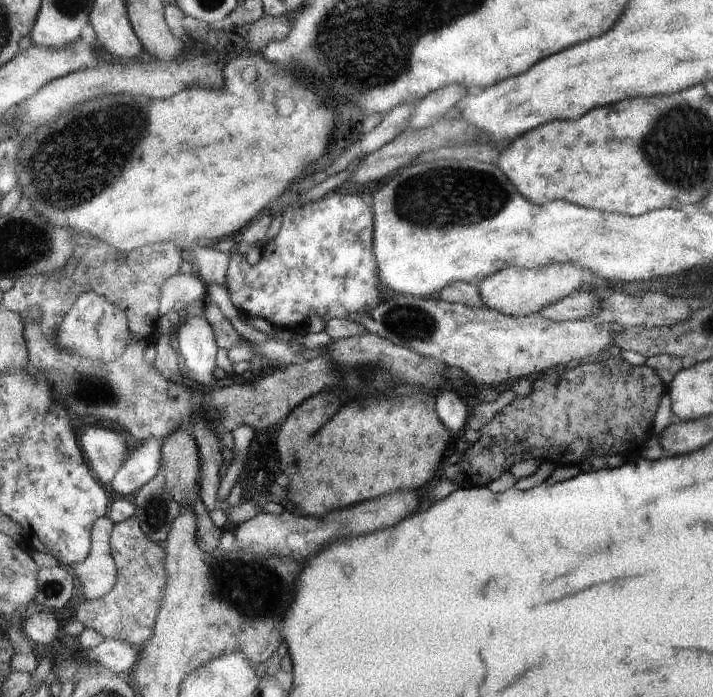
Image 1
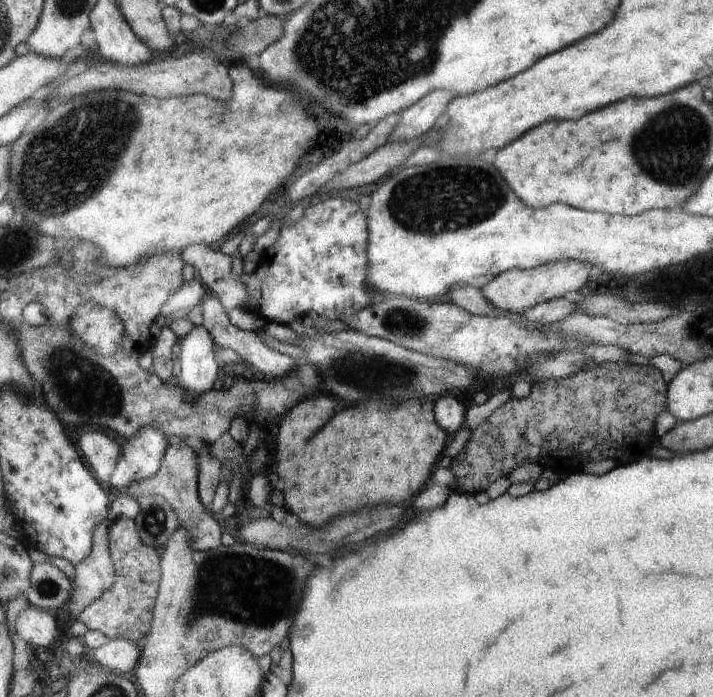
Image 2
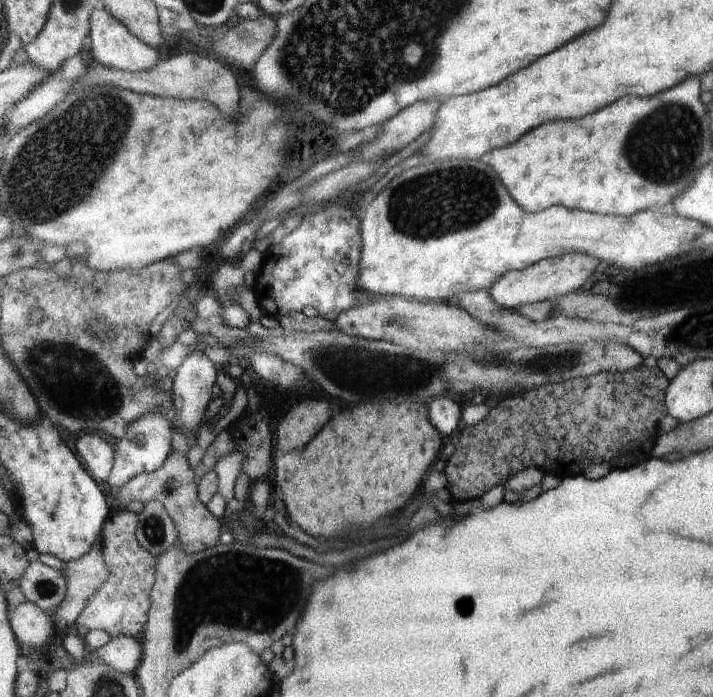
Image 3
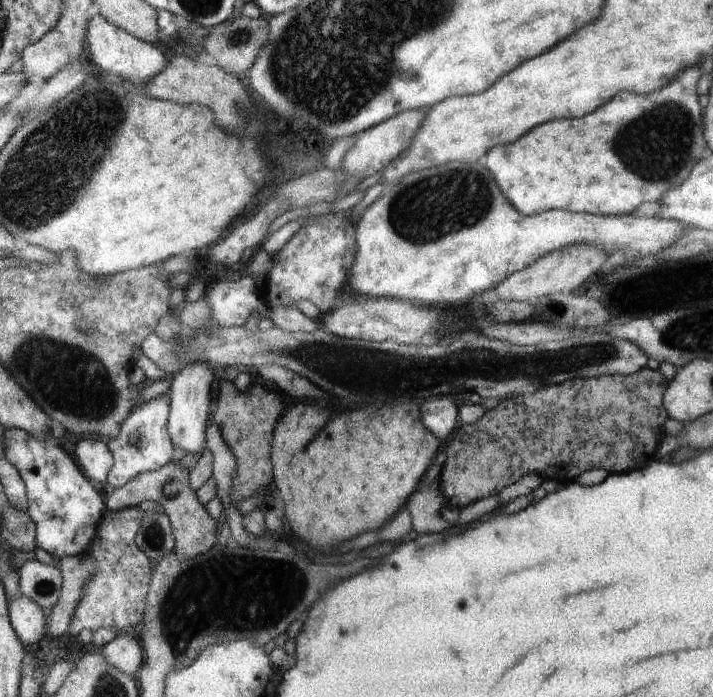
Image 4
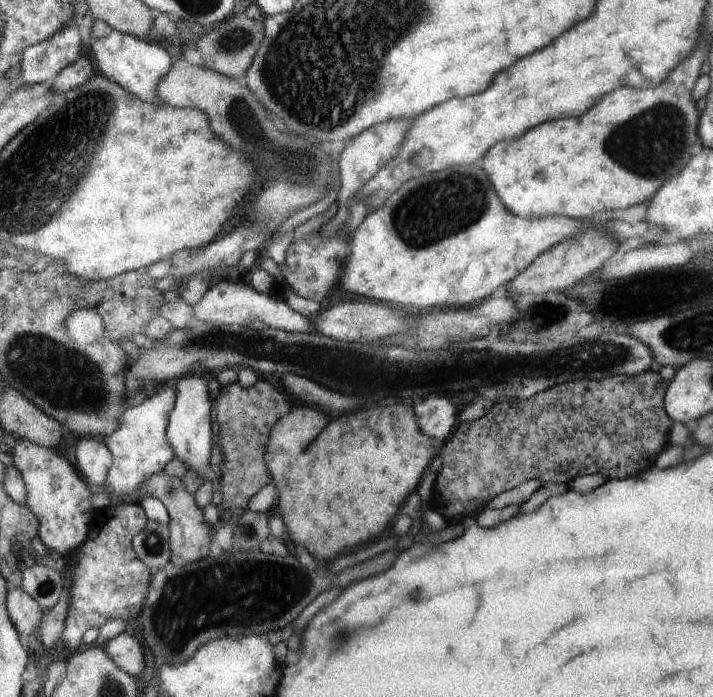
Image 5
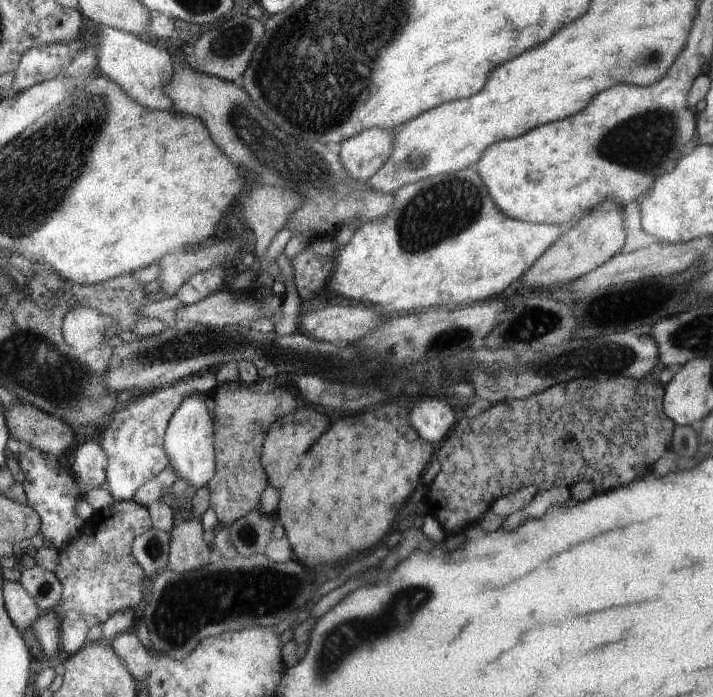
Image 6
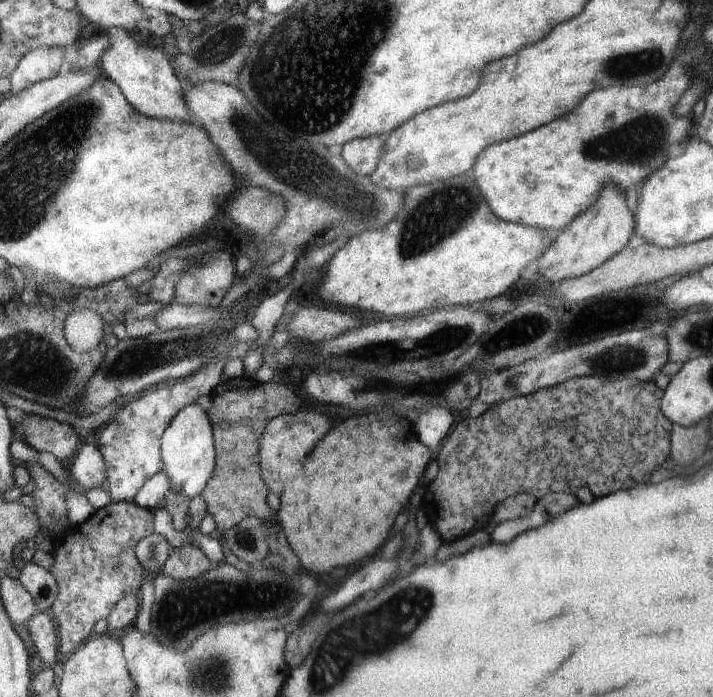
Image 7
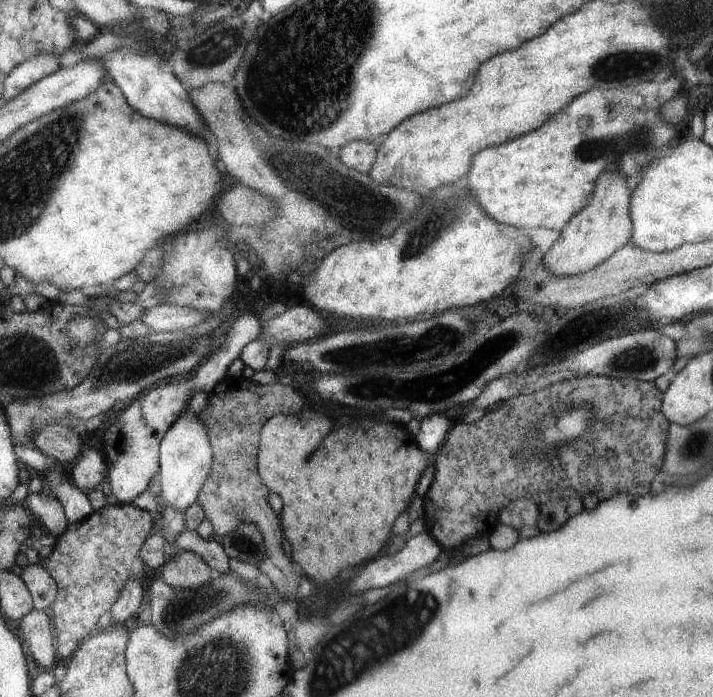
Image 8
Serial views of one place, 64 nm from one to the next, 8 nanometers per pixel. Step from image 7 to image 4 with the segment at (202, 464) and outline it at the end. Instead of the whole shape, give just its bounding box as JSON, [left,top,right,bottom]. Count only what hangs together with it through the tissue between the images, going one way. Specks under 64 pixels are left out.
[168,360,215,455]

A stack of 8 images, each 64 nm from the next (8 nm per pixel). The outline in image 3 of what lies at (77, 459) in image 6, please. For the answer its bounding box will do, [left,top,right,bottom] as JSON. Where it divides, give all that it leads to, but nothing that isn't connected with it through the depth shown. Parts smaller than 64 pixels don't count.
[76,434,116,482]

